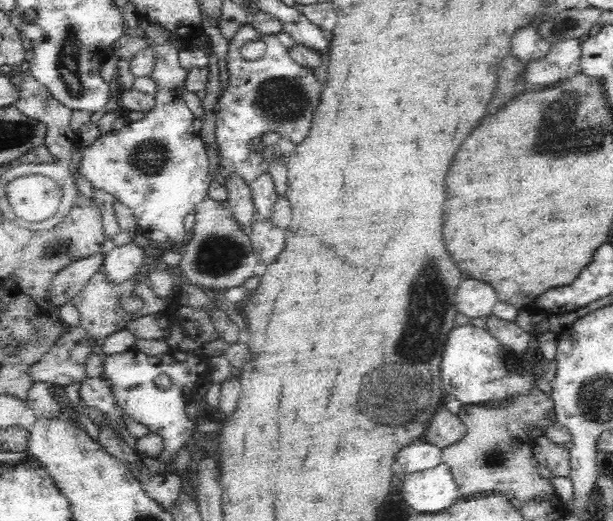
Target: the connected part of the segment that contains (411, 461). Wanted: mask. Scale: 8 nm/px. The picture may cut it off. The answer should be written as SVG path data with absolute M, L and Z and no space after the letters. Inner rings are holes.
M422 438L402 448L396 456L396 464L404 468L405 475L433 470L441 463L441 448Z

